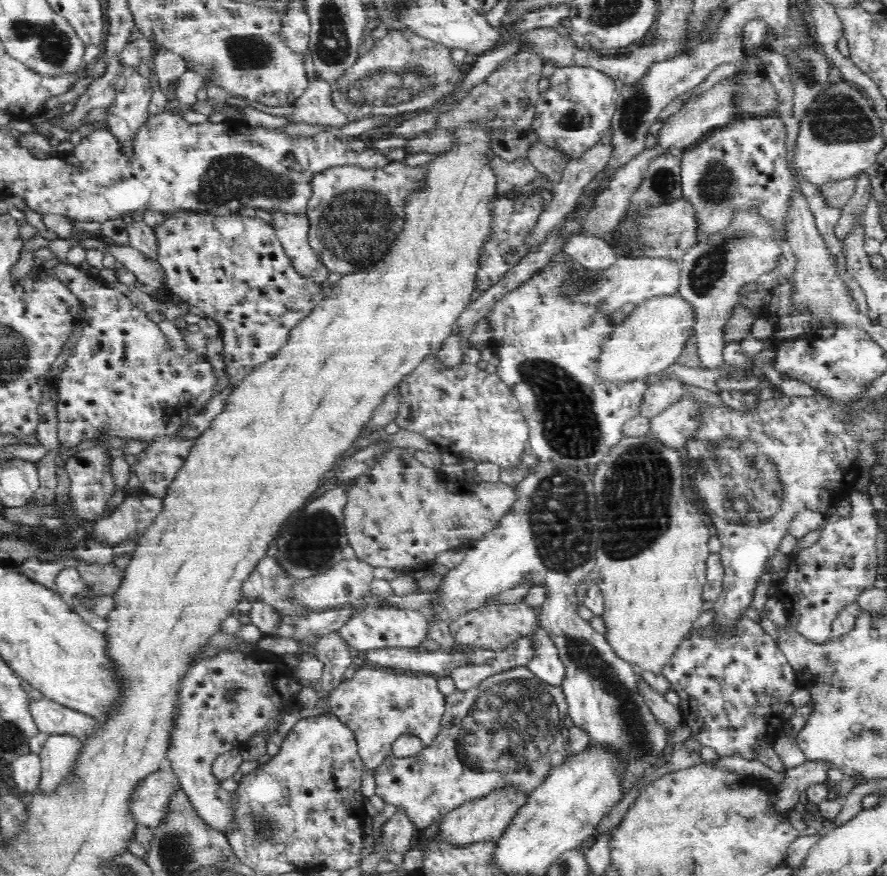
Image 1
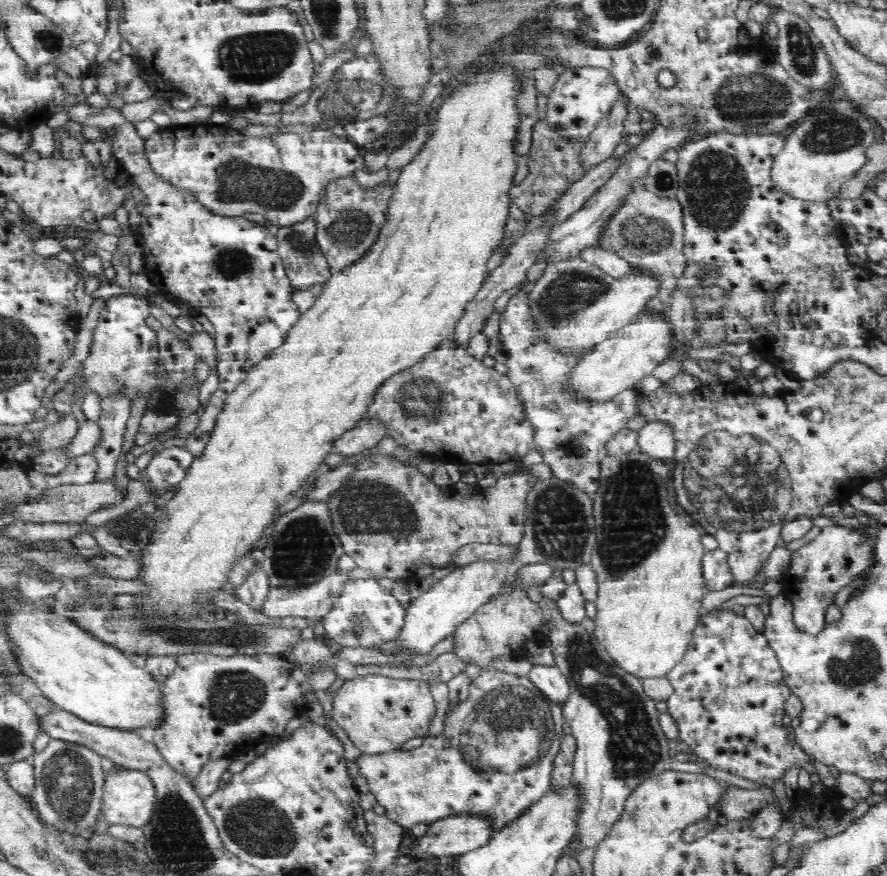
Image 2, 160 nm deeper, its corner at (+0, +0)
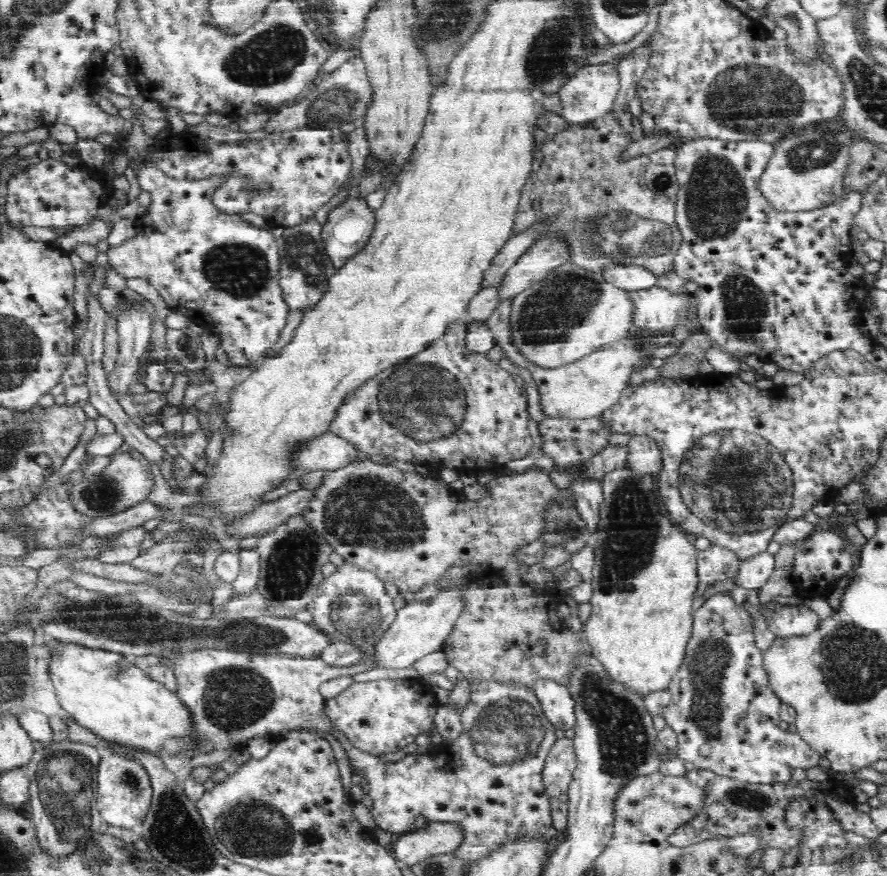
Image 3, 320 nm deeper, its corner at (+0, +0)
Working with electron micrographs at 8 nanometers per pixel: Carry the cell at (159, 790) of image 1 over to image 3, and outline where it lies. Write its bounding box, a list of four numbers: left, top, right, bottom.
[95,753,153,829]

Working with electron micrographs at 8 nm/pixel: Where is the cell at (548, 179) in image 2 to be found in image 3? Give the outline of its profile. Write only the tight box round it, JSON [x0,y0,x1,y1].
[512,115,682,279]

